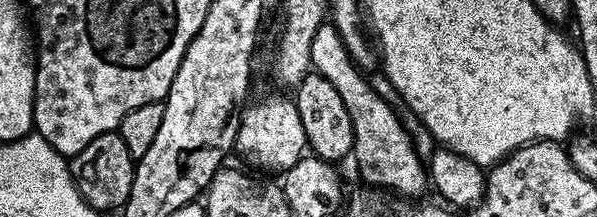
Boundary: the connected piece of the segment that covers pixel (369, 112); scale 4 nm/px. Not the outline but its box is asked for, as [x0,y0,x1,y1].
[310,21,428,197]

